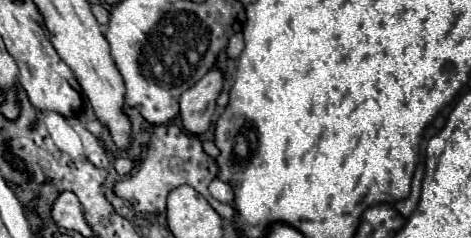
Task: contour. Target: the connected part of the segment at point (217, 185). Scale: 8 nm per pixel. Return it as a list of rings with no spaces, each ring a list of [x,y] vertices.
[[[213,179],[211,185],[209,185],[209,191],[211,191],[211,195],[217,201],[221,201],[221,203],[233,203],[233,191],[231,191],[231,187],[227,183],[223,183],[219,179]]]

